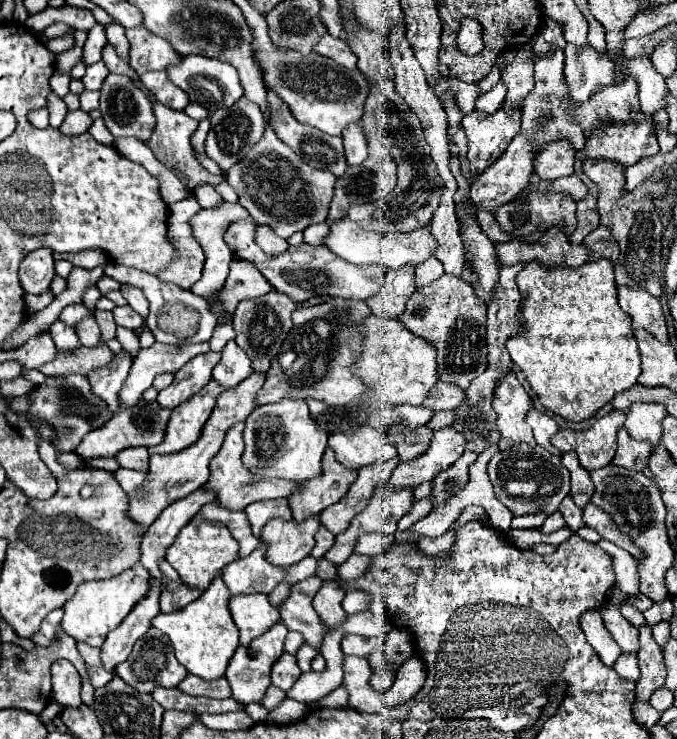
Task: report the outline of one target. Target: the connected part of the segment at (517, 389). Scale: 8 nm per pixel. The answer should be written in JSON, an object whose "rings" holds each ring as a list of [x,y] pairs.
{"rings":[[[513,372],[507,374],[503,382],[499,382],[493,406],[497,412],[497,426],[501,432],[499,450],[507,450],[519,442],[535,446],[533,430],[525,422],[525,416],[533,408],[533,402]]]}

